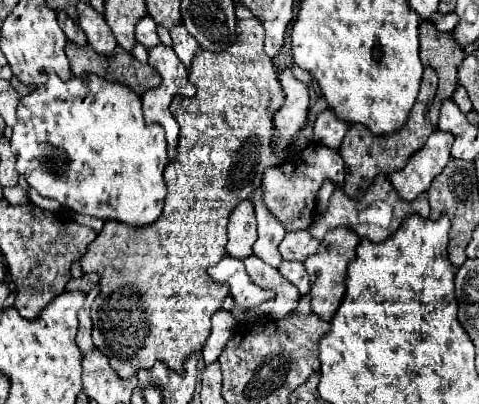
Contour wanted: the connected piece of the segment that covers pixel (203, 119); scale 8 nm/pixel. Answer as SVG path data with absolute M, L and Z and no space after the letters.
M243 32L237 36L235 44L223 52L199 48L189 68L189 80L197 86L197 94L193 98L175 96L171 102L171 114L181 134L177 148L179 156L169 160L165 168L169 194L163 214L157 222L141 228L115 220L105 222L103 230L79 260L83 272L97 272L101 278L101 294L91 308L93 344L109 356L113 370L121 378L135 376L139 368L151 368L155 360L181 372L185 358L205 346L211 330L211 316L229 294L227 284L215 284L207 268L225 256L227 220L233 208L249 198L257 184L261 184L265 168L279 164L279 158L271 152L271 128L273 114L283 104L285 94L271 58L263 52L263 32Z

